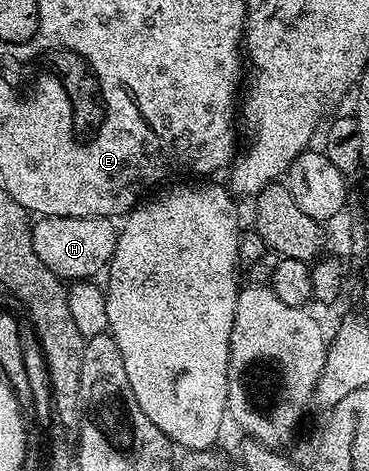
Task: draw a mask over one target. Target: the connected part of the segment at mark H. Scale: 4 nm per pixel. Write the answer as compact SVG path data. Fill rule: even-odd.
M43 216L33 224L33 245L43 266L61 273L65 281L85 282L108 269L118 231L118 225L103 216Z

